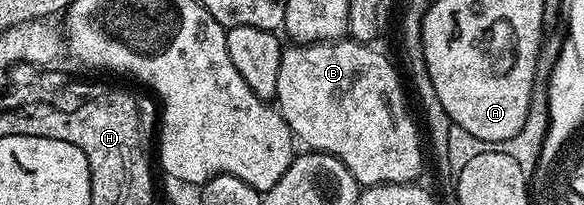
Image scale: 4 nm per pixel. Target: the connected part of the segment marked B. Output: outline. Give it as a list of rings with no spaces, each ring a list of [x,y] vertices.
[[[350,38],[317,44],[292,43],[284,47],[274,103],[289,126],[292,137],[300,145],[316,152],[333,154],[345,162],[349,174],[353,174],[360,186],[409,184],[420,179],[419,171],[423,168],[419,132],[407,113],[407,104],[403,101],[403,84],[394,66],[371,47],[375,46]]]

